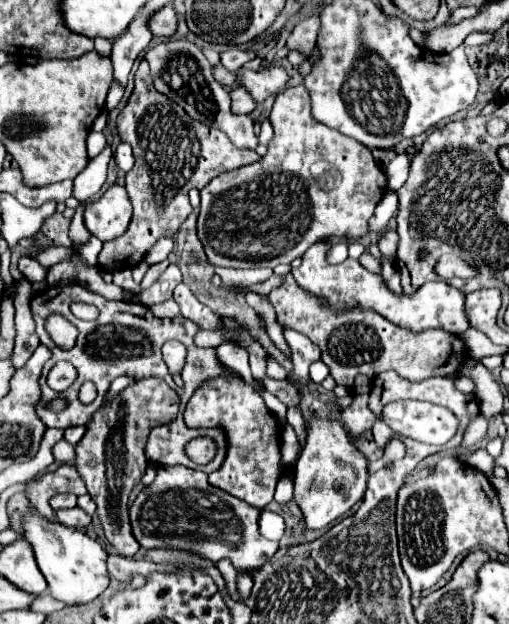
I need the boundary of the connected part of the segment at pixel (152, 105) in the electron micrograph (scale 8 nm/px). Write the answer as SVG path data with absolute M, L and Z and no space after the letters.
M141 60L135 74L135 90L117 116L117 134L121 142L131 144L135 156L135 164L125 176L125 188L133 202L133 220L123 236L103 244L97 260L101 270L137 266L157 238L177 232L187 220L193 210L189 204L191 188L203 188L217 172L233 170L259 158L251 150L237 152L225 134L193 120L179 104L157 92L145 60Z

